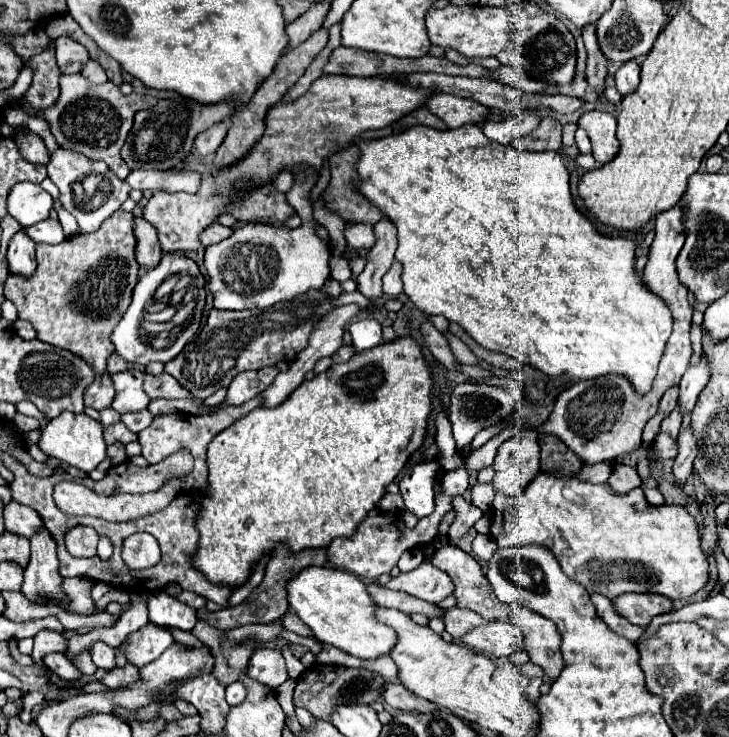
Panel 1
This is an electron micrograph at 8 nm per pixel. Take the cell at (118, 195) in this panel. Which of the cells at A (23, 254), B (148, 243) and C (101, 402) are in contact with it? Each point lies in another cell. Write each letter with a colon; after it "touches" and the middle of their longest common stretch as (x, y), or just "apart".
A: apart
B: apart
C: touches (101, 223)

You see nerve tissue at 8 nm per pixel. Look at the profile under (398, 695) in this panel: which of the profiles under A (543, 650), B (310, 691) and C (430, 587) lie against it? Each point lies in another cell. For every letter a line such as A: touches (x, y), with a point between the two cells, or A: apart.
A: apart
B: touches (382, 690)
C: apart

